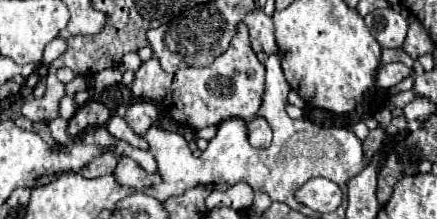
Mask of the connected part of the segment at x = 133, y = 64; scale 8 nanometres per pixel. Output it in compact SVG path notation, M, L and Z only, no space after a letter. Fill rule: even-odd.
M130 52L130 54L126 54L126 56L122 58L122 62L120 62L118 68L120 68L120 72L126 72L126 70L134 70L134 72L136 72L136 70L140 68L140 64L142 64L142 62L140 62L138 54L136 54L136 52Z

